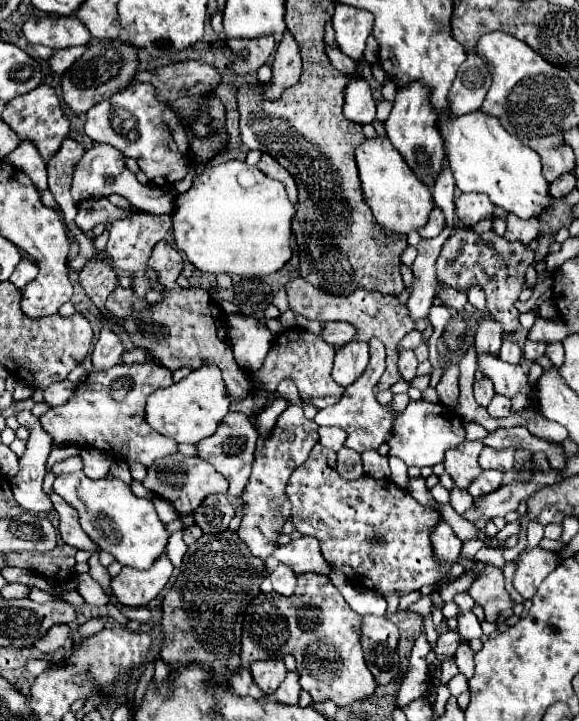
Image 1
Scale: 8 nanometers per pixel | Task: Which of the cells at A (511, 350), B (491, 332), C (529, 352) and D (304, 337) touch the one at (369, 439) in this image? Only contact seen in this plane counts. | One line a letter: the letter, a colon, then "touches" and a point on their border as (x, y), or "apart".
A: apart
B: apart
C: apart
D: touches (335, 403)

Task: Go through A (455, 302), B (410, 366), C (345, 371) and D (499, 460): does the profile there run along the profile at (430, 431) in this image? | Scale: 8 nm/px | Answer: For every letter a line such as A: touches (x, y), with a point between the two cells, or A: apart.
A: apart
B: apart
C: apart
D: apart

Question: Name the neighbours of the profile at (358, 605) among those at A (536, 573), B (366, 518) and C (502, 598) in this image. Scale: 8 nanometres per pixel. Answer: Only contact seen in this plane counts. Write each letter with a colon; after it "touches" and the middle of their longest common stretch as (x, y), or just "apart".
A: apart
B: touches (357, 586)
C: apart

